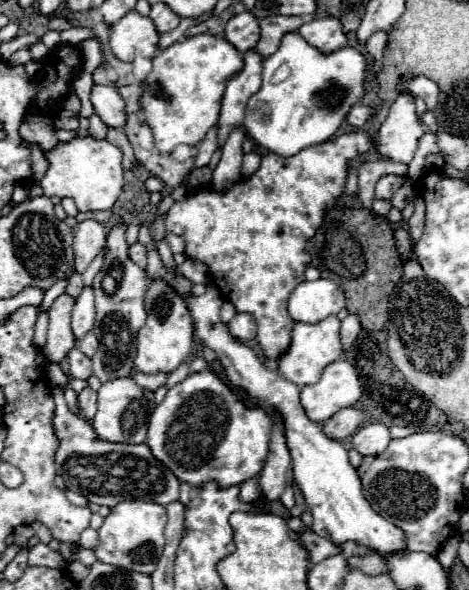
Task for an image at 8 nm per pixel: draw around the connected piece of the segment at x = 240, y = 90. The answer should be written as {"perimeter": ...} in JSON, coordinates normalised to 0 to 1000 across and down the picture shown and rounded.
{"perimeter":[[[542,86],[520,90],[520,117],[495,131],[482,144],[469,175],[469,198],[465,198],[465,242],[473,246],[495,219],[512,215],[520,205],[520,188],[529,168],[554,151],[559,144],[559,97]]]}

